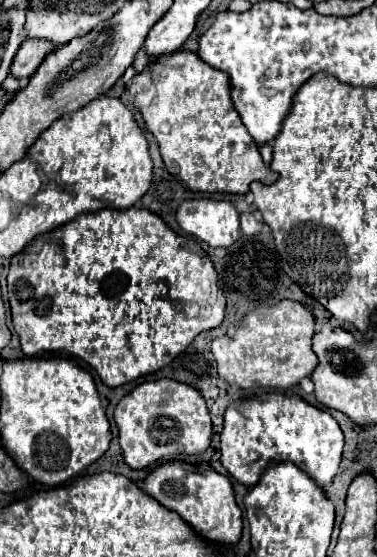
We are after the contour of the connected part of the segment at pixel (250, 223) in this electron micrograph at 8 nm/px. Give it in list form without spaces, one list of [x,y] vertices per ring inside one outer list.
[[[242,214],[240,224],[242,224],[242,232],[246,236],[254,236],[254,234],[258,234],[262,230],[262,222],[258,222],[252,214]]]

